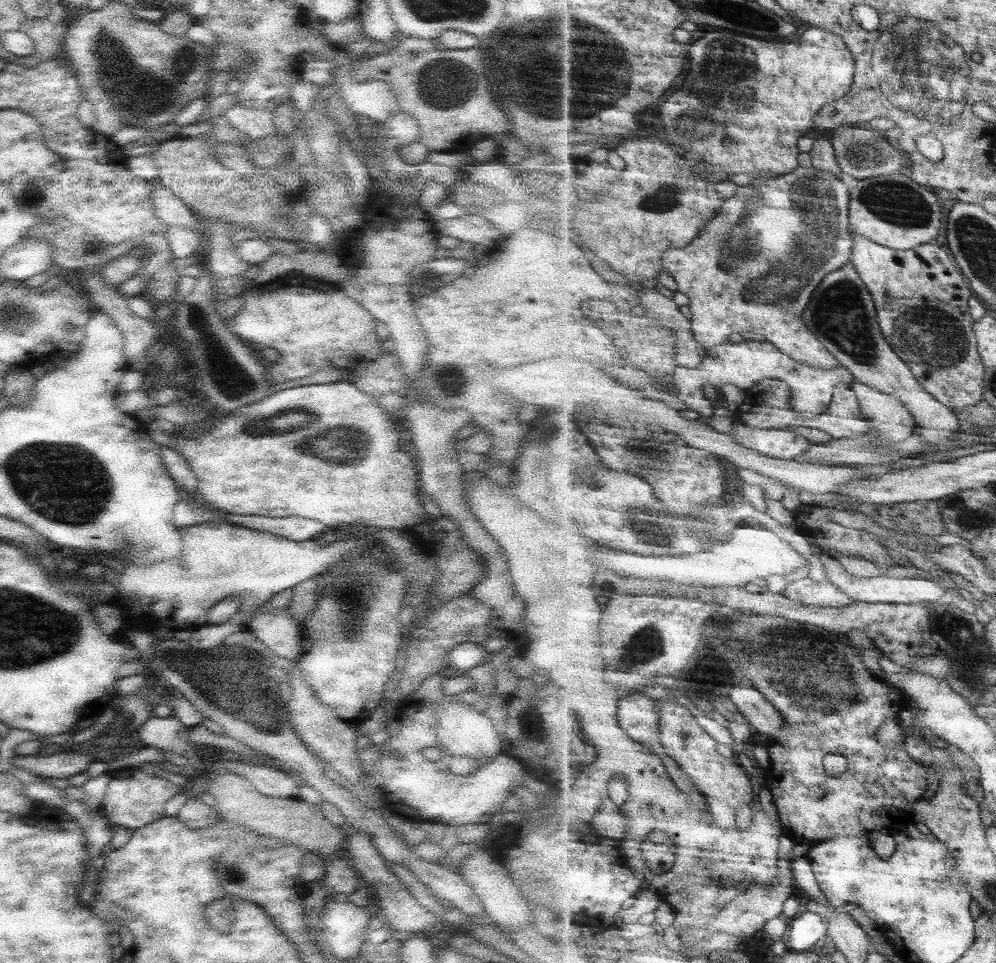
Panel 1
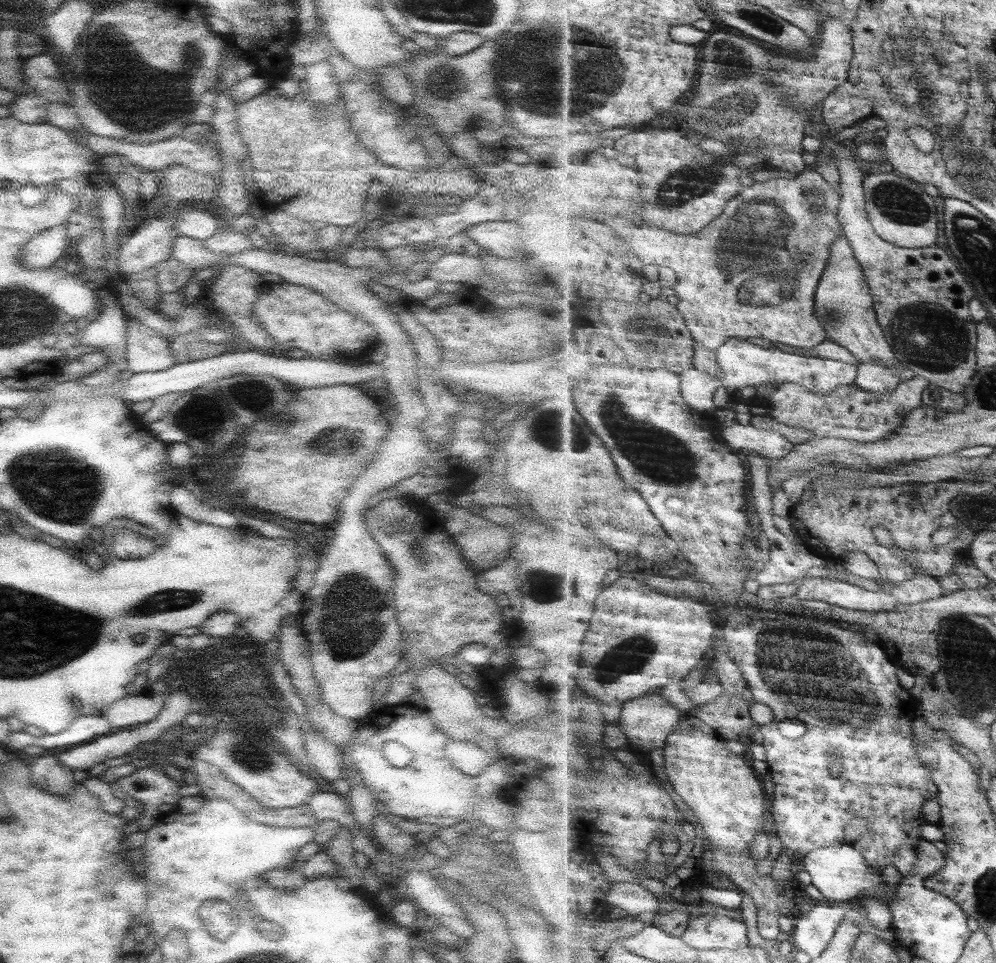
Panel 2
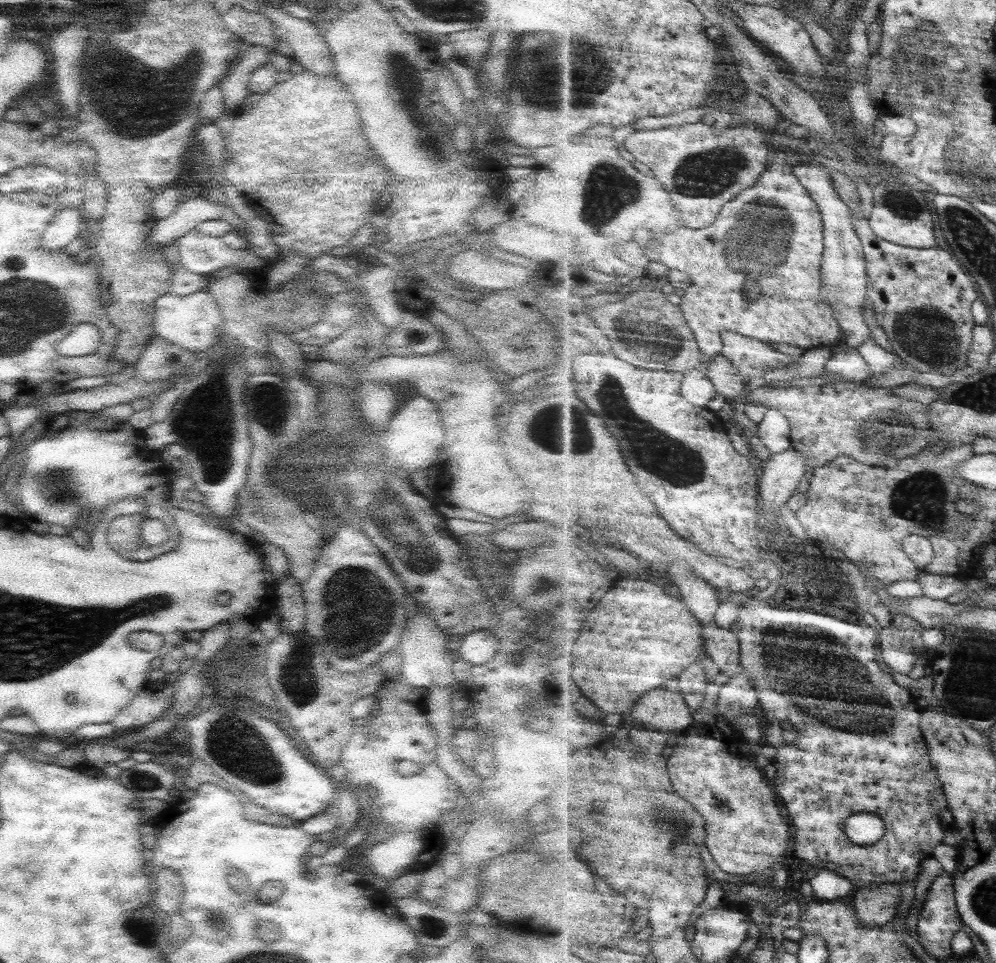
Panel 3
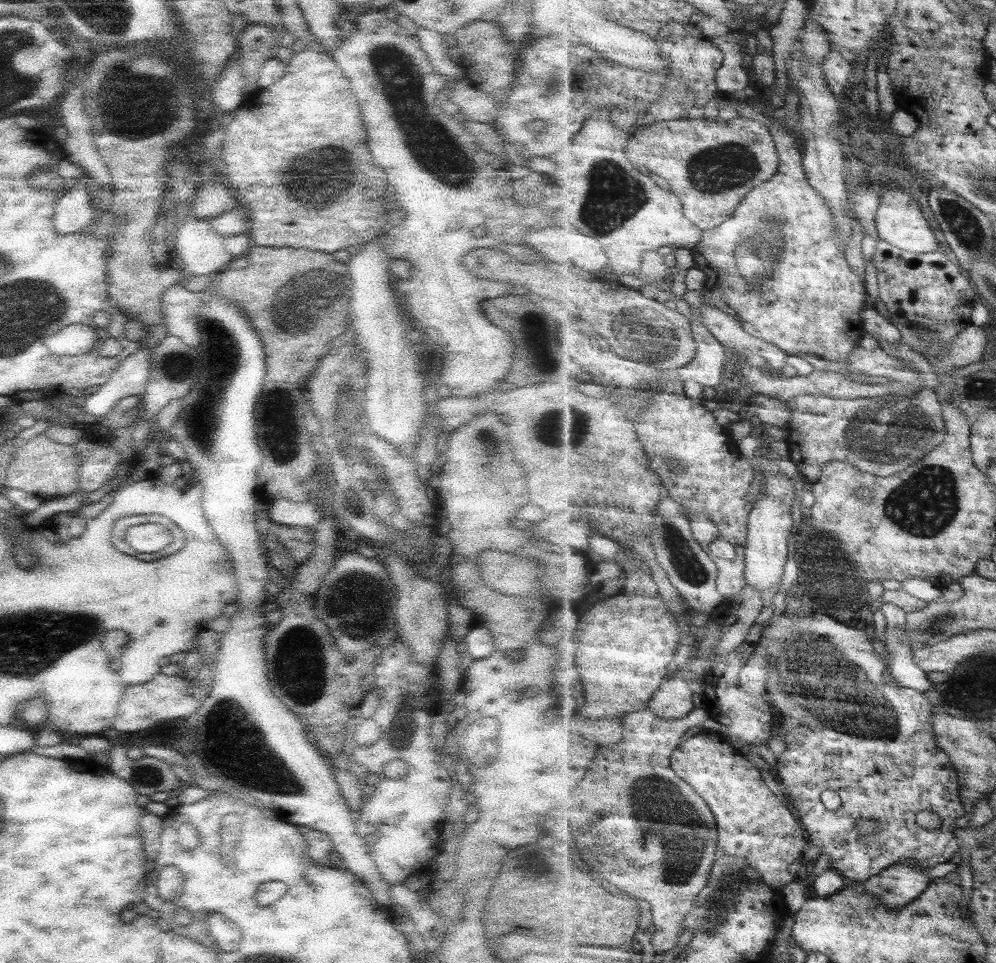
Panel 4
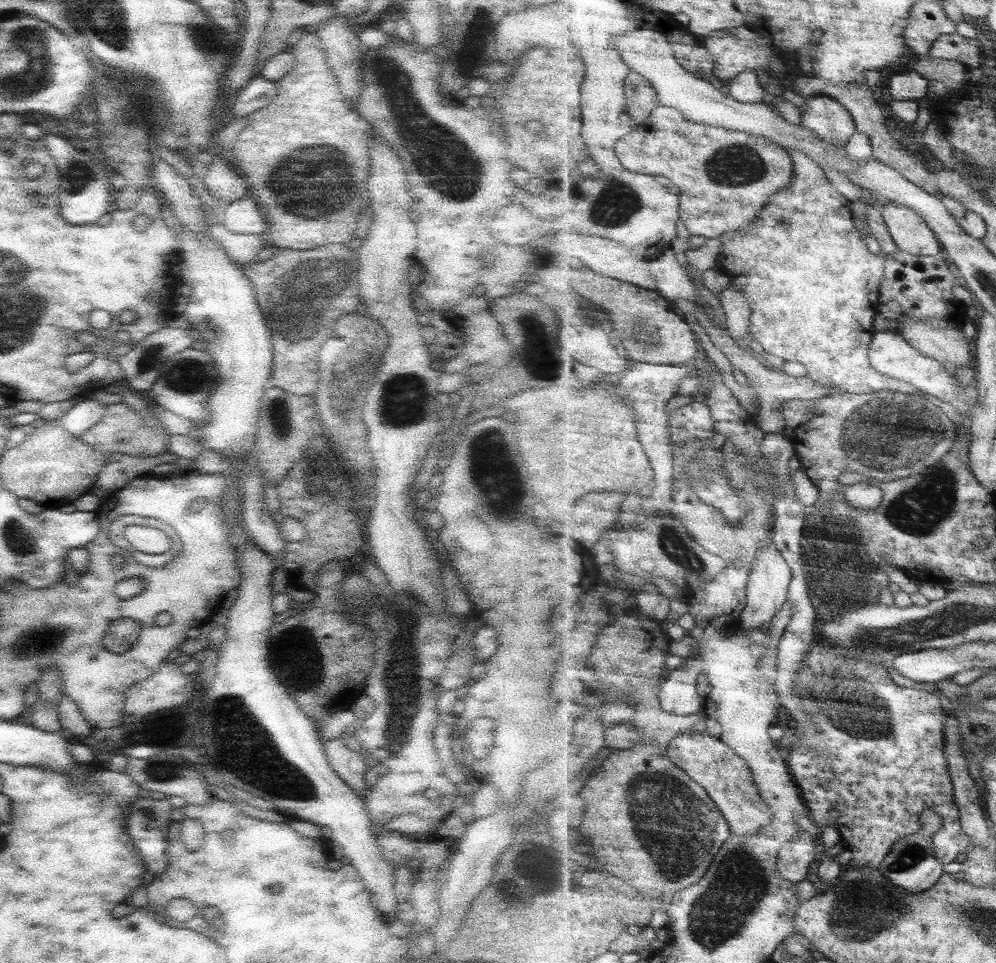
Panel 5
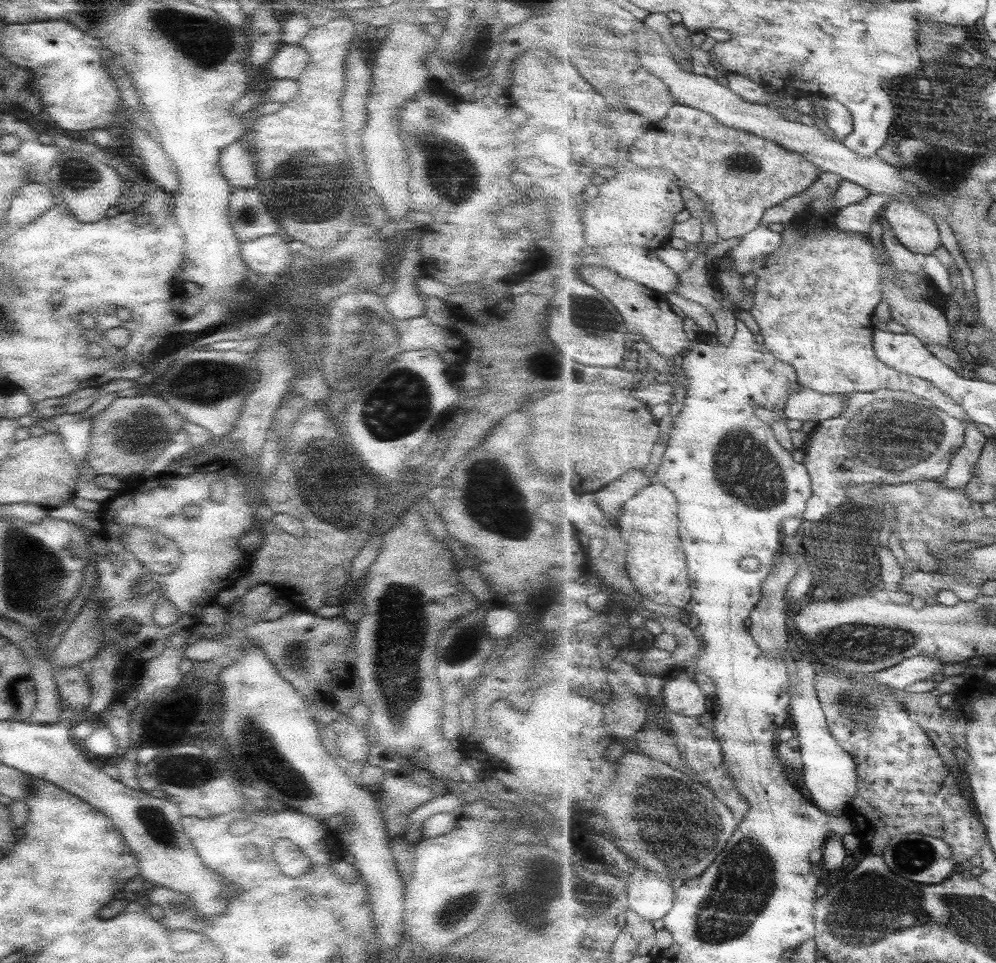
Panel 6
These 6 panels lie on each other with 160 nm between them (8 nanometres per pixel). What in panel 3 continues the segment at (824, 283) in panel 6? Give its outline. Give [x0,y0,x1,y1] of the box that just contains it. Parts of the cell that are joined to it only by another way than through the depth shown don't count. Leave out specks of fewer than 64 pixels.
[645,149,845,376]

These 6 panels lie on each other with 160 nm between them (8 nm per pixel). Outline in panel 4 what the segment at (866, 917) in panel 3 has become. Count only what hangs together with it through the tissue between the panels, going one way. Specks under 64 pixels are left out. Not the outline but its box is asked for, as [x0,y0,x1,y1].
[864,861,931,911]

